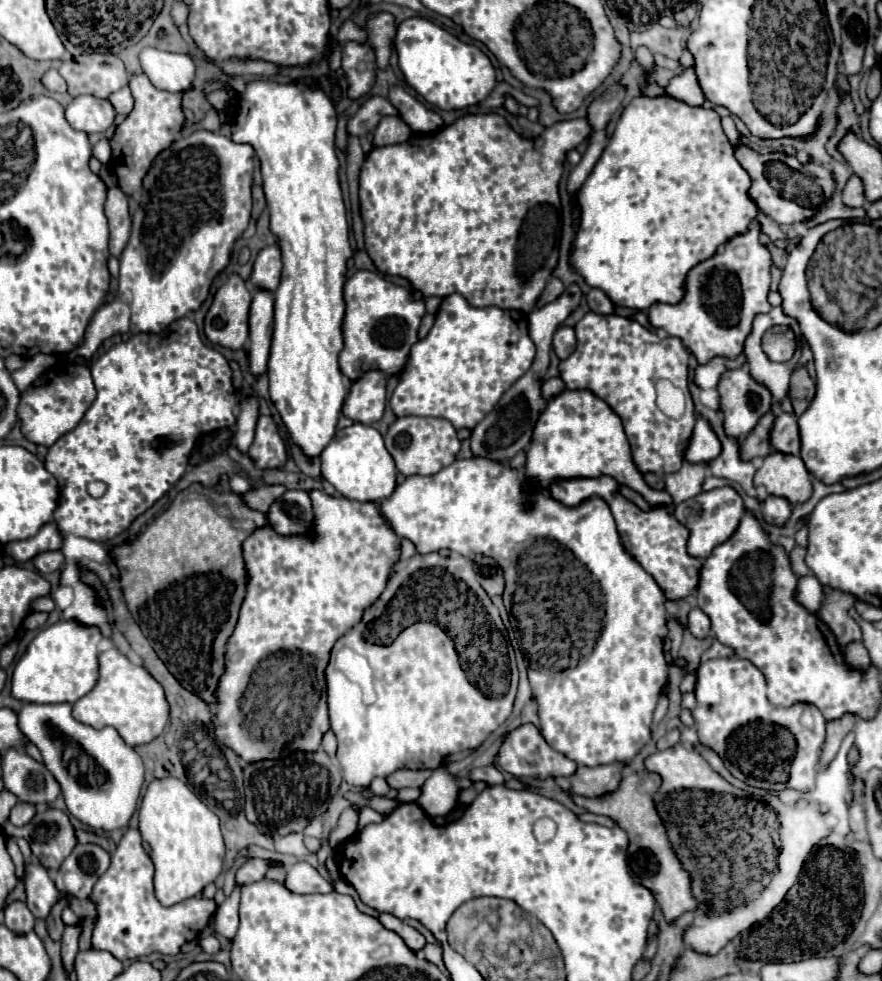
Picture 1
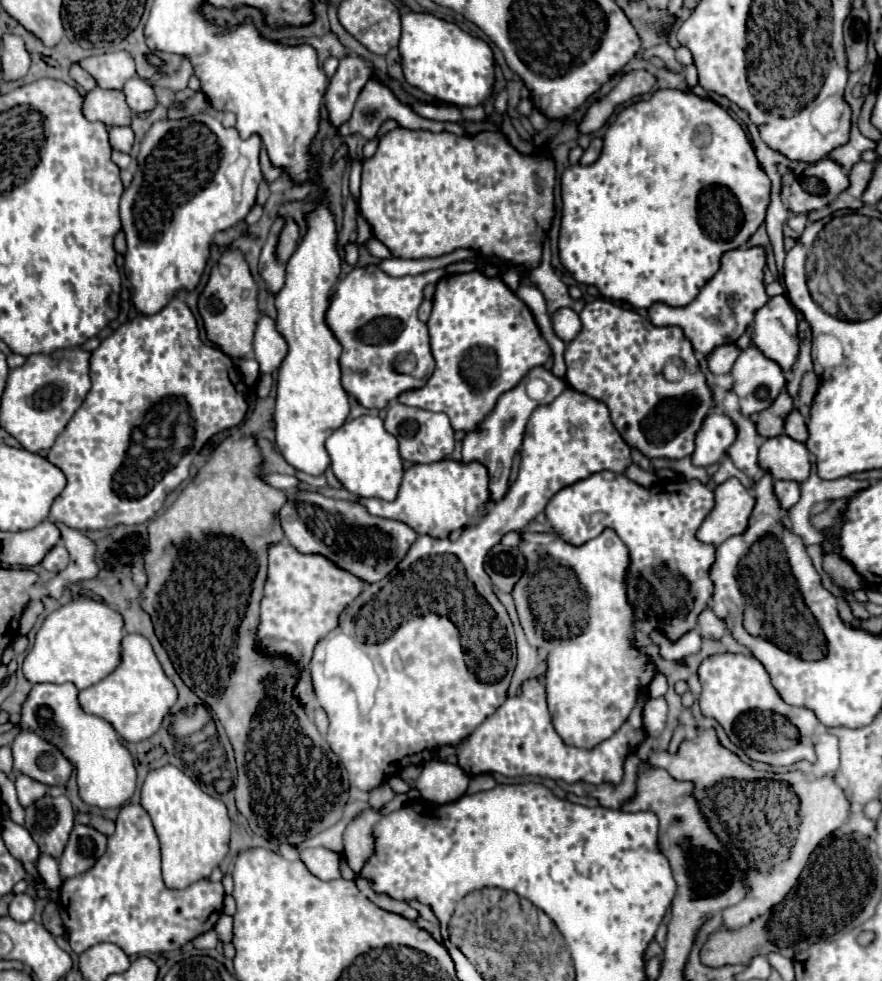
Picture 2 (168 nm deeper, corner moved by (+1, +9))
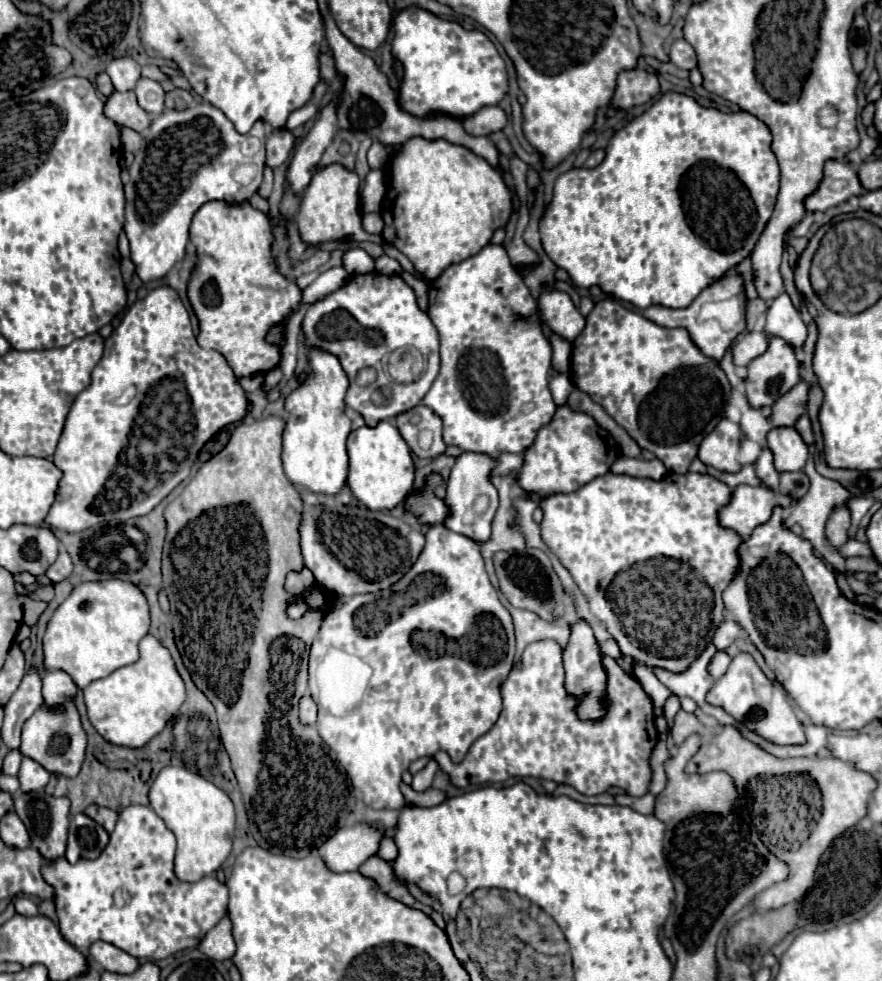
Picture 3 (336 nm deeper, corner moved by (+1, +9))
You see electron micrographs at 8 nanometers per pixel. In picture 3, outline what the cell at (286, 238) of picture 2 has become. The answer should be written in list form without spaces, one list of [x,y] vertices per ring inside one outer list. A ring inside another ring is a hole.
[[[330,163],[326,167],[316,167],[298,213],[298,231],[302,241],[332,243],[332,241],[366,241],[368,233],[362,229],[362,209],[360,209],[360,177],[354,169],[346,169],[342,163]]]

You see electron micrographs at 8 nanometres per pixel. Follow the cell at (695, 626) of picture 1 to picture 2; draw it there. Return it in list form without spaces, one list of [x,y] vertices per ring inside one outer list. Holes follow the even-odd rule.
[[[706,607],[706,609],[700,613],[698,629],[700,629],[700,635],[702,635],[702,637],[708,637],[708,639],[720,639],[720,637],[726,633],[724,621],[718,619],[710,607]]]

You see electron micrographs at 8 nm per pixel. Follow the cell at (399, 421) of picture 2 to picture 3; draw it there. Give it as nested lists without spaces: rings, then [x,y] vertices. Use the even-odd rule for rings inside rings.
[[[418,405],[418,407],[398,415],[396,417],[396,427],[398,427],[400,435],[404,437],[404,441],[410,445],[410,449],[418,457],[438,457],[446,449],[446,443],[442,439],[442,419],[430,407]],[[424,429],[430,429],[432,435],[434,435],[434,441],[432,441],[430,449],[422,449],[418,445],[418,435]]]

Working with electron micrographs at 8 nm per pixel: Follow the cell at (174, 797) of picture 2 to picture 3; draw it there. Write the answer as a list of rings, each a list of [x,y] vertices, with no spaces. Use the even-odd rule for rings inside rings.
[[[164,767],[150,789],[150,805],[178,839],[174,871],[180,881],[200,881],[226,861],[232,851],[236,813],[230,797],[212,781],[186,767]]]

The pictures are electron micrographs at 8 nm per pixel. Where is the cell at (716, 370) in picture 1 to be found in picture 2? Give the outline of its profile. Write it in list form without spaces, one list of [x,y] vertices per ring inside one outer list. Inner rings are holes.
[[[720,345],[720,347],[716,347],[716,351],[712,351],[712,355],[708,355],[708,369],[714,375],[730,373],[738,353],[740,351],[736,349],[736,345]]]

